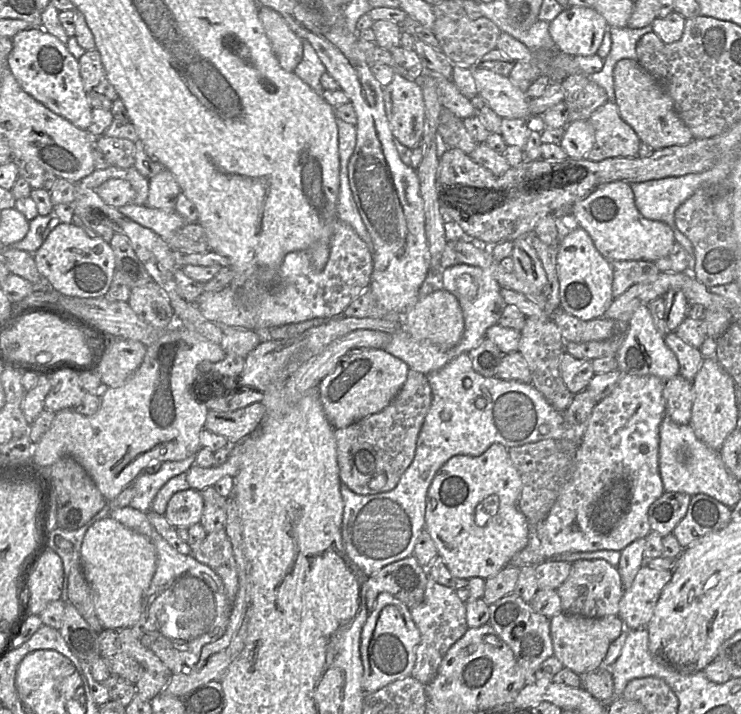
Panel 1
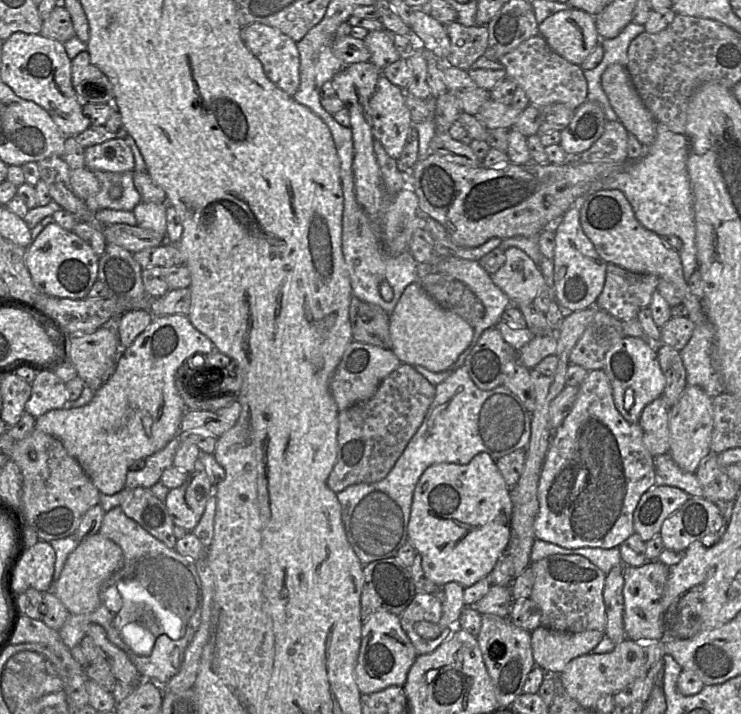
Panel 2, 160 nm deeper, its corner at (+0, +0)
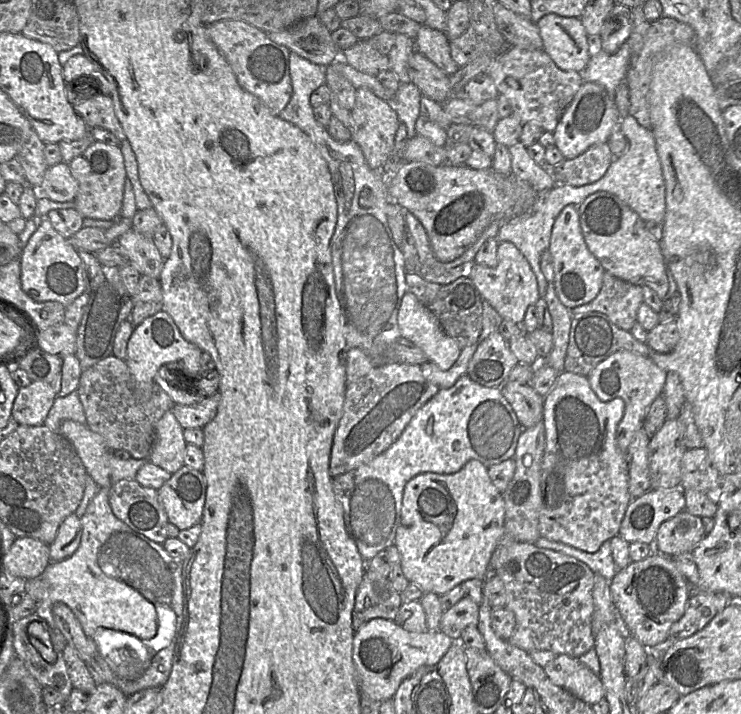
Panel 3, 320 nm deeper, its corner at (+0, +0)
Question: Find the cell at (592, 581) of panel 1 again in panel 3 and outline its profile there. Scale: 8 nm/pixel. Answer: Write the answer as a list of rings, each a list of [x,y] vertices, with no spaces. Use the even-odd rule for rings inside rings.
[[[513,542],[497,546],[490,559],[490,567],[503,582],[507,598],[505,607],[515,615],[516,625],[508,639],[509,643],[528,653],[547,650],[556,655],[566,654],[575,658],[581,657],[594,647],[592,589],[595,573],[585,563],[554,550],[536,547],[534,544]]]

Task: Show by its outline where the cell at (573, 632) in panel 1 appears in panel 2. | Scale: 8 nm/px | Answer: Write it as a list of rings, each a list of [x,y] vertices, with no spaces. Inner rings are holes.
[[[538,627],[531,631],[535,666],[559,675],[571,660],[591,653],[604,637],[604,632],[598,630],[568,633]]]

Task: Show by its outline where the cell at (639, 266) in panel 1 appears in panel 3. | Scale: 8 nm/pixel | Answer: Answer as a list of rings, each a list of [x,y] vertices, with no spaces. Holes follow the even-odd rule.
[[[605,271],[602,287],[596,298],[575,307],[571,313],[575,316],[599,312],[617,327],[630,331],[637,322],[637,311],[642,303],[643,287],[625,282]]]

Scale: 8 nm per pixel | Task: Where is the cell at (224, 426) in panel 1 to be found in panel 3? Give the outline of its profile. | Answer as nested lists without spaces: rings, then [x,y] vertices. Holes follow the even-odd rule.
[[[217,392],[194,405],[174,404],[171,410],[183,429],[203,428],[215,417],[220,400]]]

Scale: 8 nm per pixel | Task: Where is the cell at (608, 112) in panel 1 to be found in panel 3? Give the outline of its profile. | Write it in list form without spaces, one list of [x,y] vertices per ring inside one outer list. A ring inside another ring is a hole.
[[[607,142],[596,144],[588,148],[584,153],[573,159],[564,159],[562,163],[552,166],[547,165],[546,171],[556,185],[569,185],[574,187],[584,186],[596,182],[604,176],[614,160]]]

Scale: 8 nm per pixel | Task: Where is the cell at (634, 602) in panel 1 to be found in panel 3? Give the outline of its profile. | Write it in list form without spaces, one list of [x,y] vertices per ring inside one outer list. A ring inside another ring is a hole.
[[[653,551],[643,560],[632,562],[625,568],[618,569],[610,582],[612,601],[624,621],[626,633],[635,637],[648,650],[658,651],[660,655],[665,649],[665,640],[672,625],[684,614],[687,603],[693,594],[693,587],[679,571],[673,558]]]

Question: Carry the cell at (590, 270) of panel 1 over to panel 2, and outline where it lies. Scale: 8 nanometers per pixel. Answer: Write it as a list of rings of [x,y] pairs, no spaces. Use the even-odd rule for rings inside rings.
[[[578,204],[571,206],[553,228],[555,232],[553,257],[555,301],[559,308],[567,312],[578,312],[595,306],[605,285],[608,264],[585,235],[580,223]]]

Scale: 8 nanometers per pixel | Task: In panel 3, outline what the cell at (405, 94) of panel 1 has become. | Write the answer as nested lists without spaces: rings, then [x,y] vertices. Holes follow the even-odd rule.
[[[357,88],[355,105],[351,110],[353,125],[350,127],[351,139],[356,142],[368,166],[381,170],[394,146],[396,131],[400,121],[390,103],[375,95],[367,88]]]

